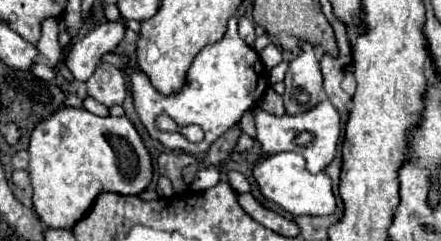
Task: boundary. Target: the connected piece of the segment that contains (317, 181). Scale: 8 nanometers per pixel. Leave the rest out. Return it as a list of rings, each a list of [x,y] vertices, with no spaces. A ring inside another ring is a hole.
[[[279,152],[269,158],[263,158],[253,164],[253,178],[261,190],[261,194],[281,206],[285,212],[293,216],[309,214],[309,216],[327,216],[335,210],[335,196],[331,190],[331,178],[325,172],[311,174],[305,168],[303,156],[295,152]]]

